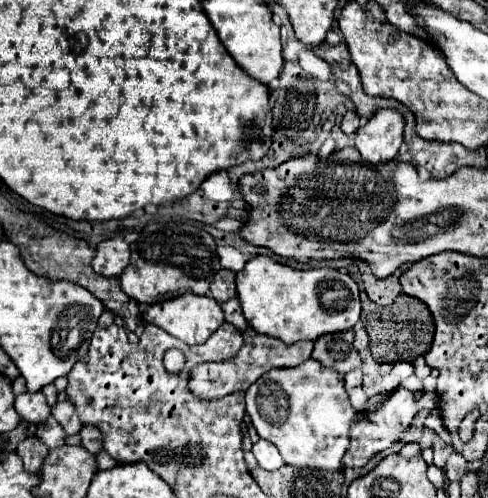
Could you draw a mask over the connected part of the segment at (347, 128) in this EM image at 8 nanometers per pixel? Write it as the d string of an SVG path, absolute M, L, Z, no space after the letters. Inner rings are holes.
M348 111L346 115L344 115L344 119L342 119L342 133L346 133L346 135L354 135L354 131L358 129L358 121L360 121L360 117L356 115L356 111Z

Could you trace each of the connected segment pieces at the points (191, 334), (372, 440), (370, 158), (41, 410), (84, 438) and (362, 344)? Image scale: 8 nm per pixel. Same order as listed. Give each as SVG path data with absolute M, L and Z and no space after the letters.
M184 293L180 297L174 297L174 299L150 305L144 311L144 321L158 325L166 333L170 333L172 337L176 337L176 339L180 339L180 341L184 341L188 345L200 345L224 323L224 311L210 295Z
M398 387L392 391L392 397L378 409L374 411L364 411L360 415L360 419L356 421L356 425L352 425L352 441L350 441L350 449L344 455L344 467L362 467L366 465L366 461L384 451L386 447L390 447L394 441L400 441L400 433L404 431L404 427L410 425L412 417L422 409L435 409L438 406L438 395L436 392L425 394L420 401L414 401L412 391Z
M380 109L356 131L356 149L368 163L392 161L402 145L404 119L396 109Z
M42 391L18 395L14 407L16 407L18 415L30 423L44 423L50 417L50 405L46 403L46 397Z
M84 425L80 429L80 445L84 449L88 449L92 455L96 455L102 449L102 439L100 439L100 431L94 425Z
M358 323L356 327L354 327L354 331L356 331L356 339L354 339L354 347L358 349L358 351L362 351L362 349L368 349L368 335L366 335L366 329L362 327L362 323Z

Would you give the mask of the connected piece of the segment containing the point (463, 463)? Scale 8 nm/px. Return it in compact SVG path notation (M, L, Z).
M452 453L450 459L446 461L446 467L444 467L444 473L450 481L462 481L462 477L472 469L470 461L466 461L460 453Z

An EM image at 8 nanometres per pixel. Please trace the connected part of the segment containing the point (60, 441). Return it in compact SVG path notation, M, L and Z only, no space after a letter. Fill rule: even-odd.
M50 419L48 423L44 423L42 431L36 431L36 437L38 437L40 441L44 441L50 450L53 450L64 445L66 434L54 419ZM50 423L52 423L52 427L50 427Z

